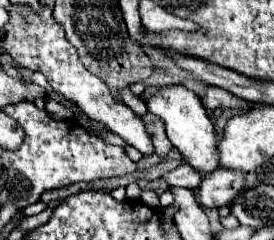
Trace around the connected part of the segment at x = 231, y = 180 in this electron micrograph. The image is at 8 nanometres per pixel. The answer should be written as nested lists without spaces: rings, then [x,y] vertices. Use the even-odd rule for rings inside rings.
[[[218,168],[208,178],[202,180],[198,188],[198,198],[202,206],[220,208],[224,204],[230,204],[232,198],[236,198],[242,188],[244,188],[244,176],[240,174],[240,170]]]

